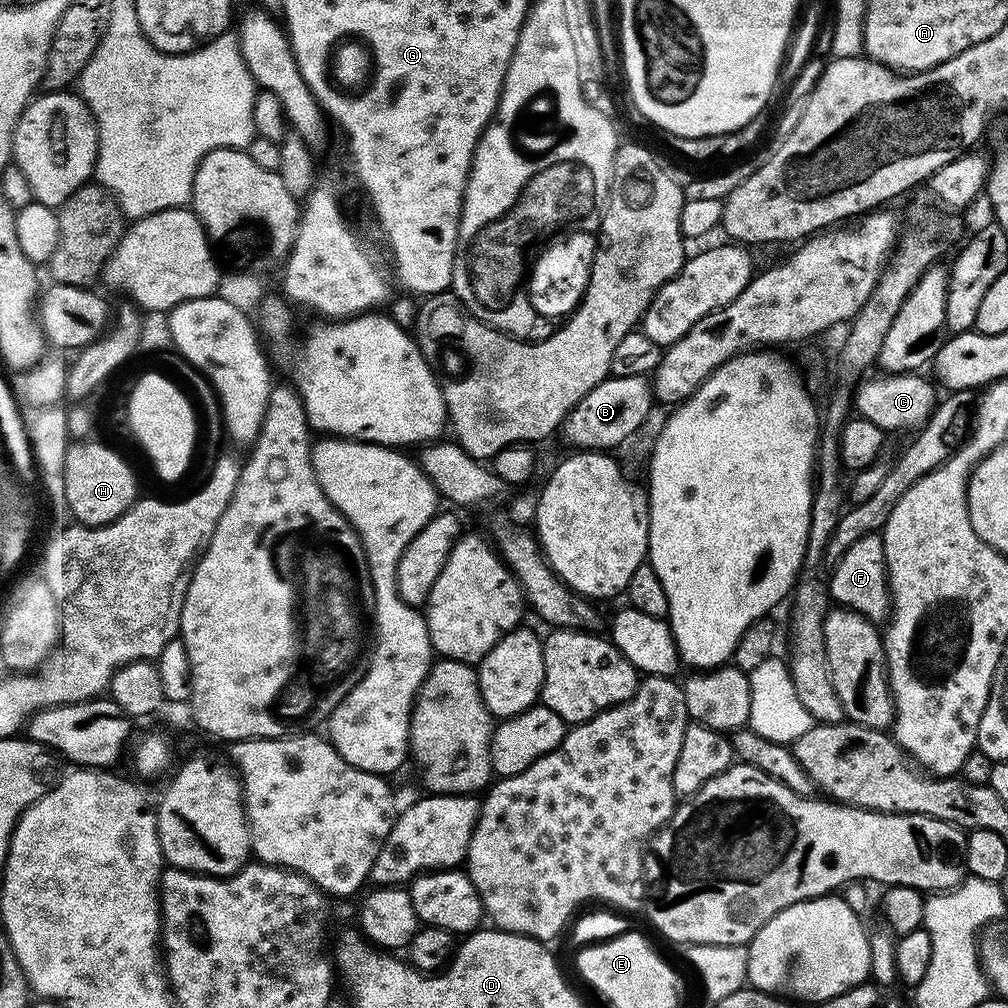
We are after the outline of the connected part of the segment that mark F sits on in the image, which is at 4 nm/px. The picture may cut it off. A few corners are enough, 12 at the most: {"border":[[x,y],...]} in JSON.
{"border":[[883,535],[831,569],[829,597],[877,626],[892,610]]}

